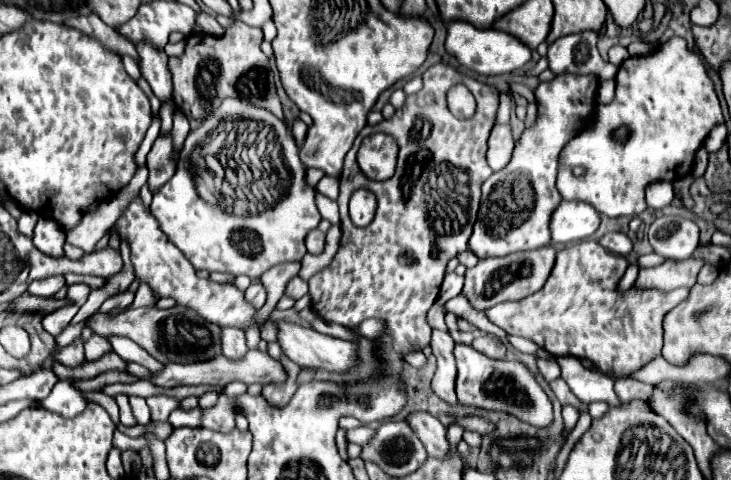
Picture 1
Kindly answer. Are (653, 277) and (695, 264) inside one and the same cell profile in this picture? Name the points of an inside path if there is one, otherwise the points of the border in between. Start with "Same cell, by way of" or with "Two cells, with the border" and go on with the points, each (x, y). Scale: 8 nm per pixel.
Same cell, by way of (684, 269)

